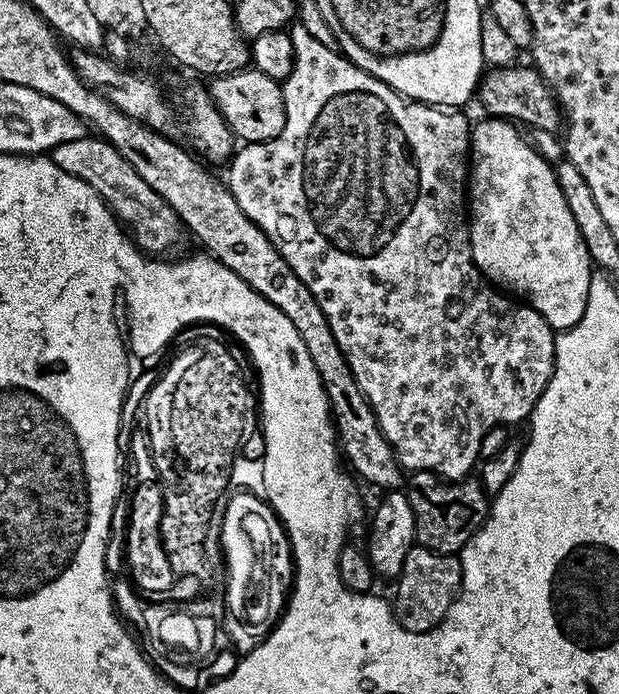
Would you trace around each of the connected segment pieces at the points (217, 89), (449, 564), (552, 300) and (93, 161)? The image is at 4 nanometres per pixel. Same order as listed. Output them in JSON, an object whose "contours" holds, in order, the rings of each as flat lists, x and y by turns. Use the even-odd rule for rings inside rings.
{"contours":[[[255,66,217,76,211,84,210,99,227,122,233,137,240,139,241,136,241,141,261,144,263,140,274,139,286,126,286,106,281,81,262,74]],[[413,546,402,562,402,570,396,584,394,611,396,620,411,632,428,632,436,628,446,618,450,606,460,592,460,579,464,571,460,565,459,555,436,553,432,549]],[[507,118,484,119,488,120,482,121,477,128,475,125,470,132,470,179,466,184,466,200,470,205,468,233,472,243,474,262,480,268,480,273,484,276,485,280,499,286,501,289,507,290,509,293,515,294,517,297,526,298,529,306,534,310,538,310,538,314,542,314,542,318,546,318,546,322,552,329,563,330,565,328,572,328,578,322,578,318,582,318,582,314,586,310,590,278,594,274,594,265,590,254,586,250,586,242,578,230,578,222,574,222,574,214,570,212,570,206,566,206,566,198,562,194,562,186,558,186,556,169,551,163,548,165,548,160,542,153,535,152,528,145,527,138,519,132,521,129,513,121]],[[85,134,74,142,62,142,53,148,50,159,62,170,89,184,102,197,113,216,121,225,126,226,136,247,145,253,171,253,168,251,186,236,186,229,178,214,174,214,172,207,149,184,142,182,138,170,134,170,134,166,130,166,130,162,122,158,120,151,105,140]]]}

